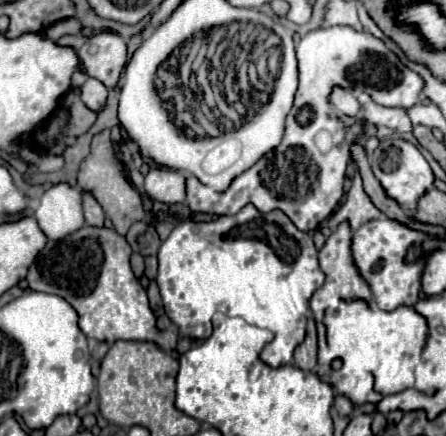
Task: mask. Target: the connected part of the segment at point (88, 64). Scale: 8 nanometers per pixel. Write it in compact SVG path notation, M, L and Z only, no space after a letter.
M105 30L89 36L77 56L87 76L97 78L107 88L115 88L129 52L127 42L119 34Z

